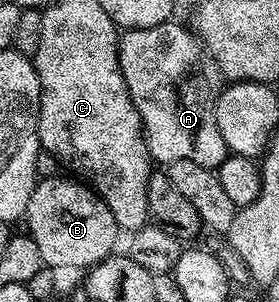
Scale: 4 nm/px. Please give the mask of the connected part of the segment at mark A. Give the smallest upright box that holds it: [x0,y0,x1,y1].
[119,23,229,170]

